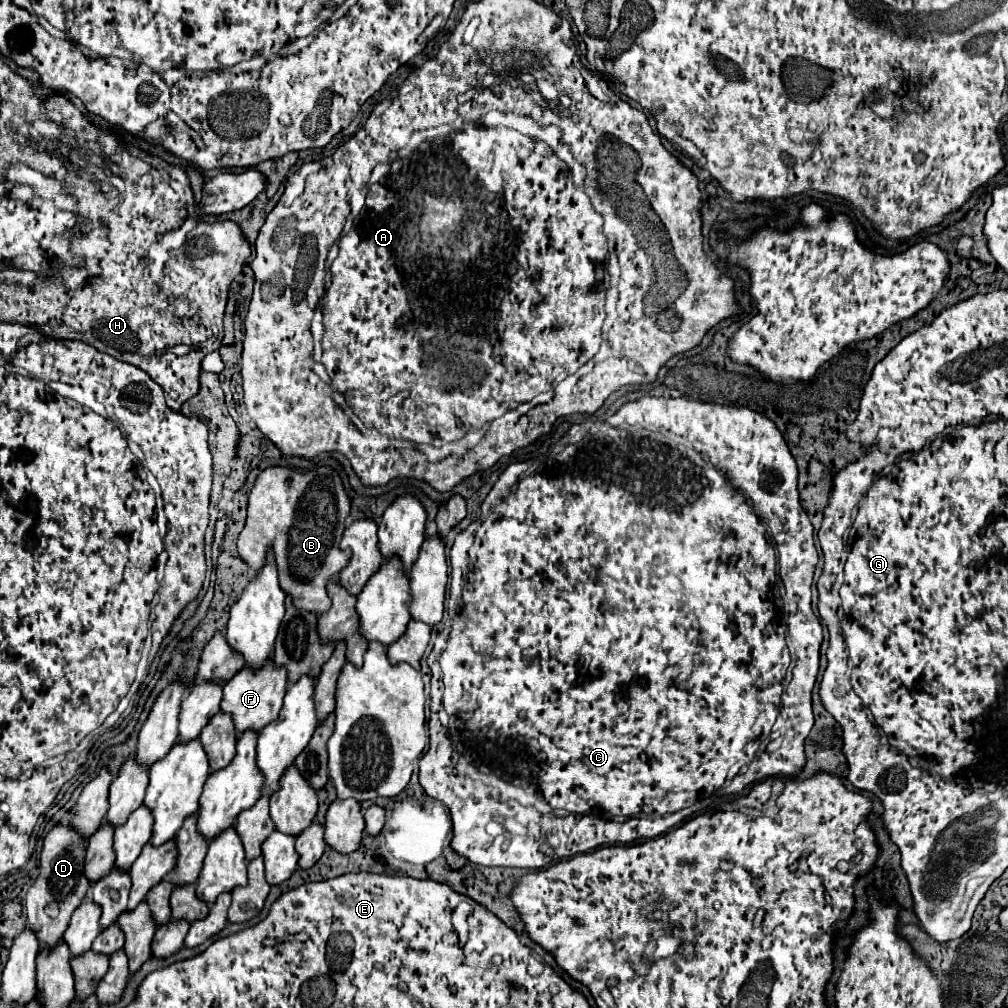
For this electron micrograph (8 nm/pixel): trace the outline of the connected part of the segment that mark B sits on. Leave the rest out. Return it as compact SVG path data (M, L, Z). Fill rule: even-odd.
M268 467L258 475L250 493L248 519L238 537L238 555L252 571L260 571L268 549L272 549L280 587L292 597L296 609L322 615L330 605L326 581L336 577L340 569L348 565L348 557L338 549L348 513L350 499L342 487L340 475L330 467L320 467L314 473Z

